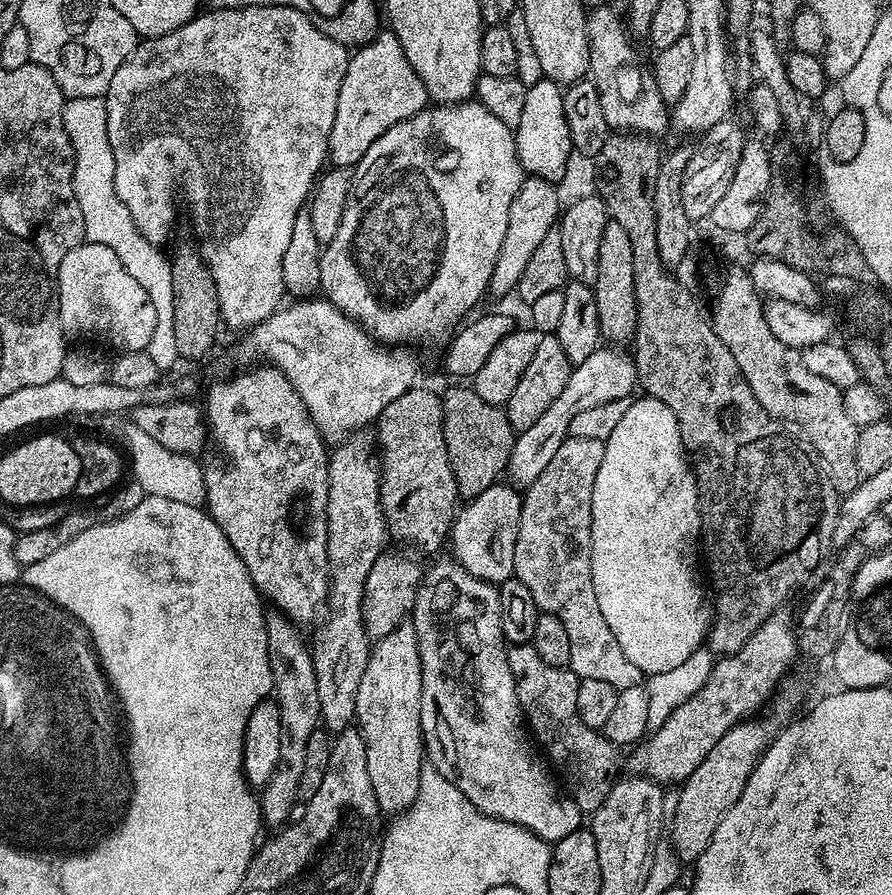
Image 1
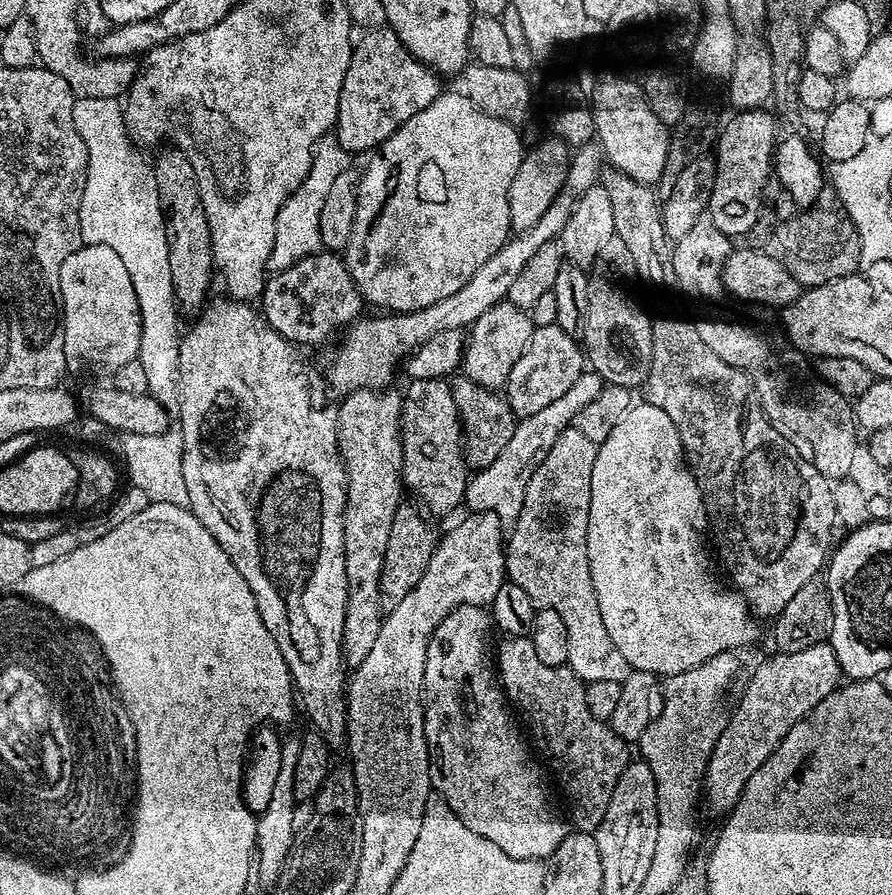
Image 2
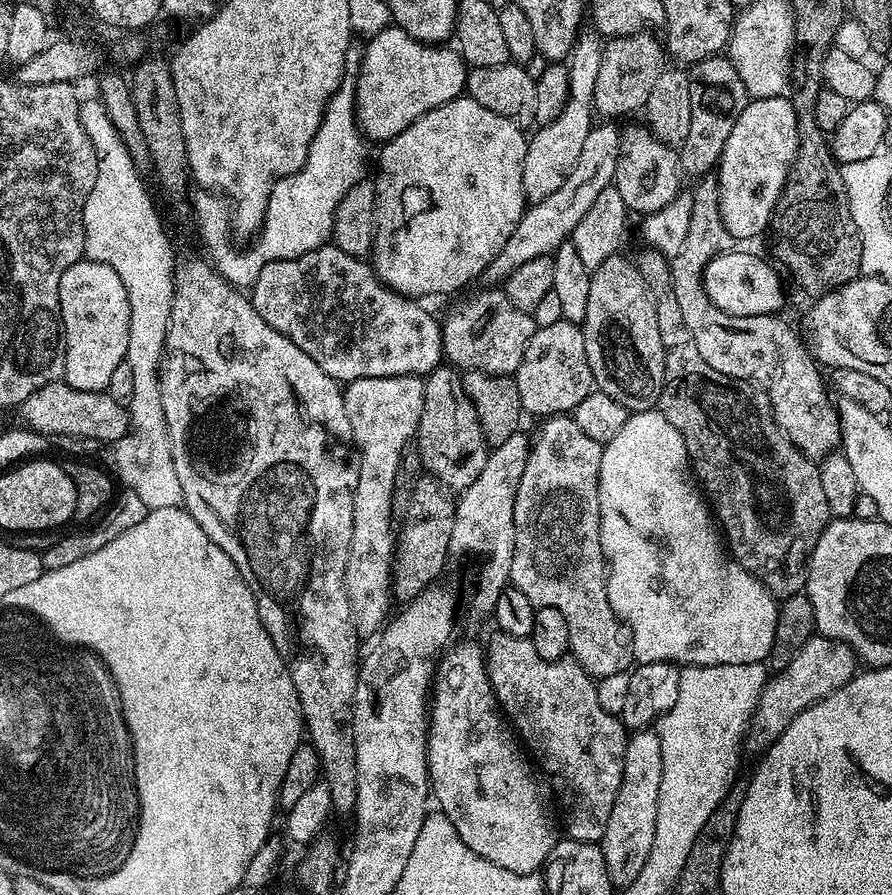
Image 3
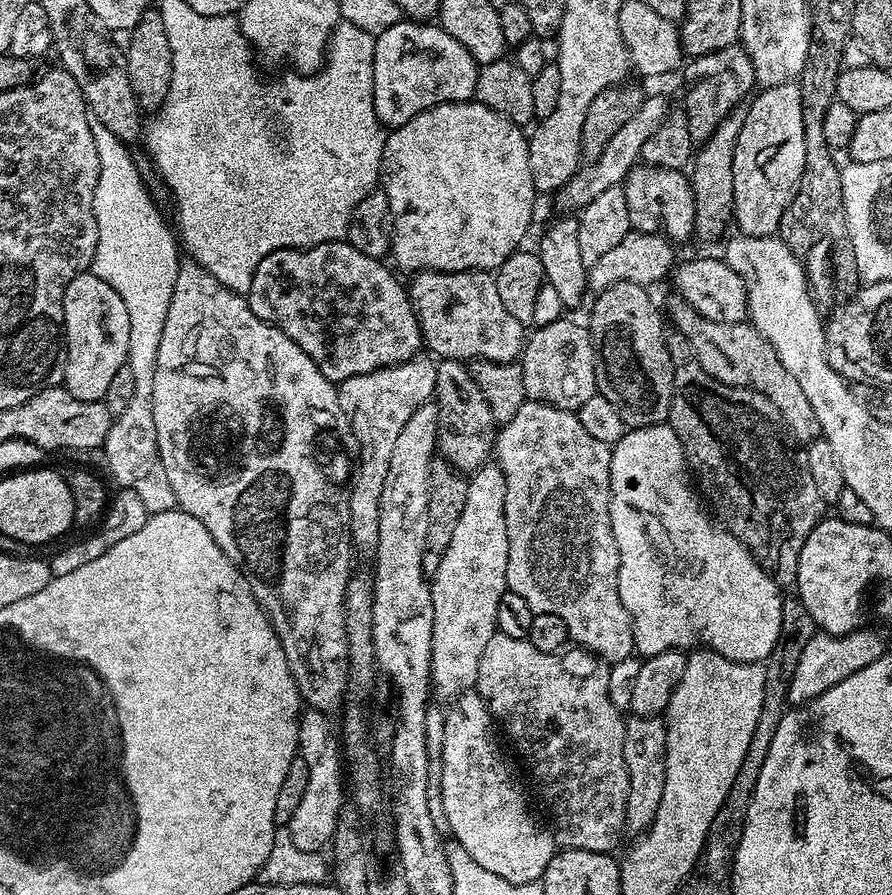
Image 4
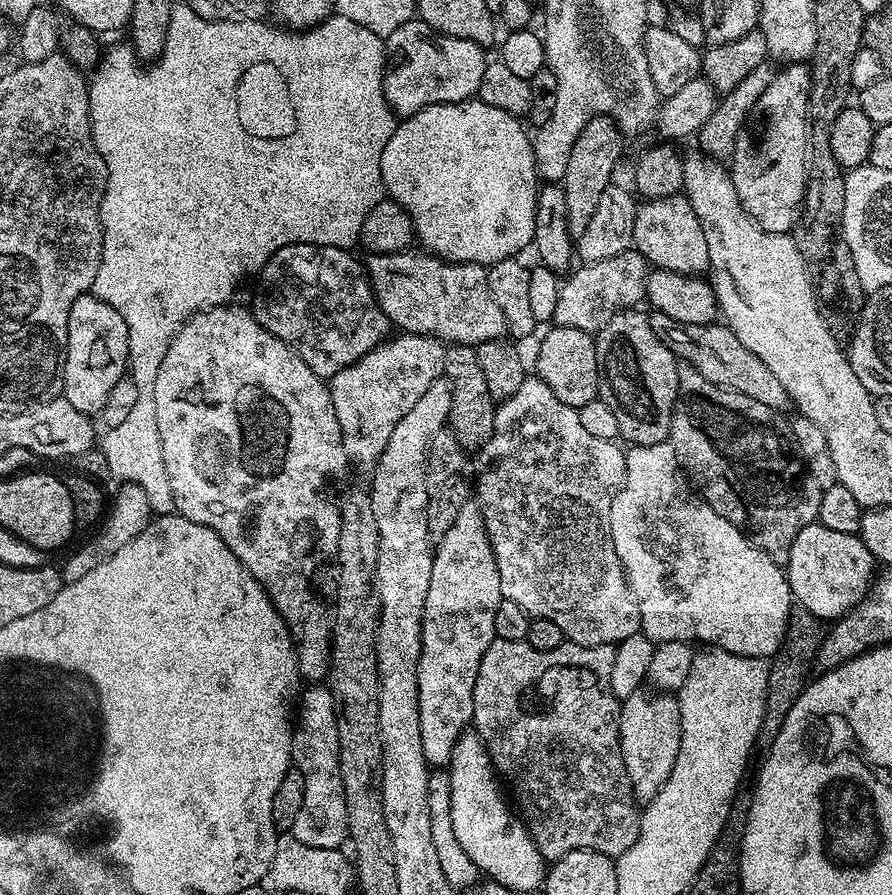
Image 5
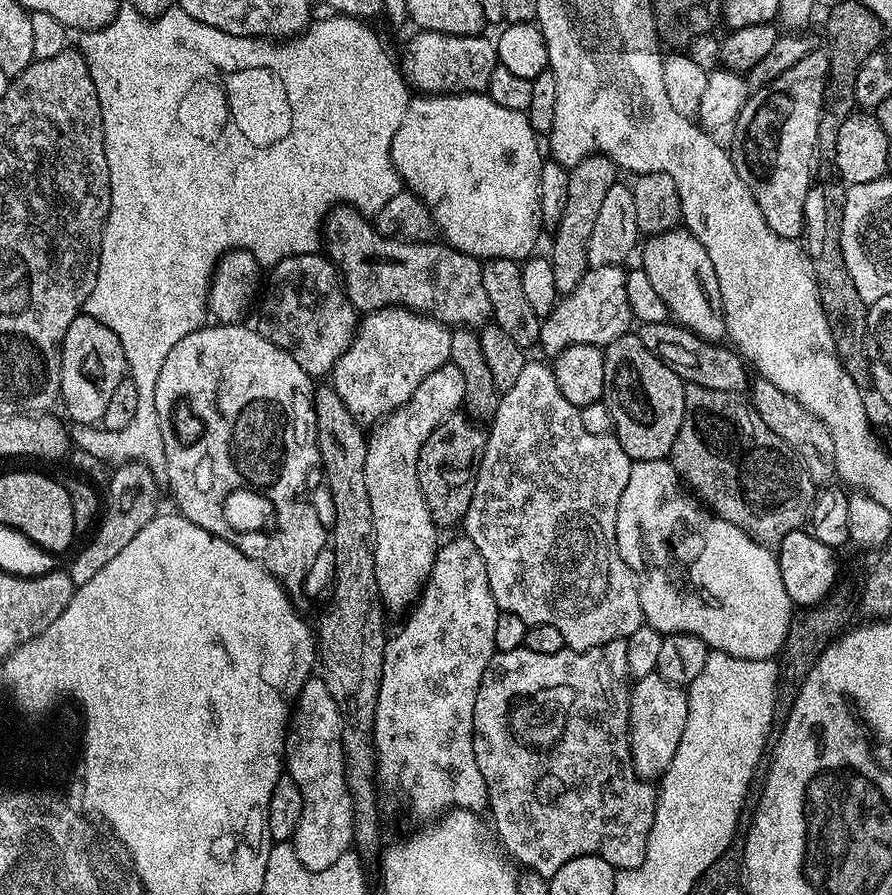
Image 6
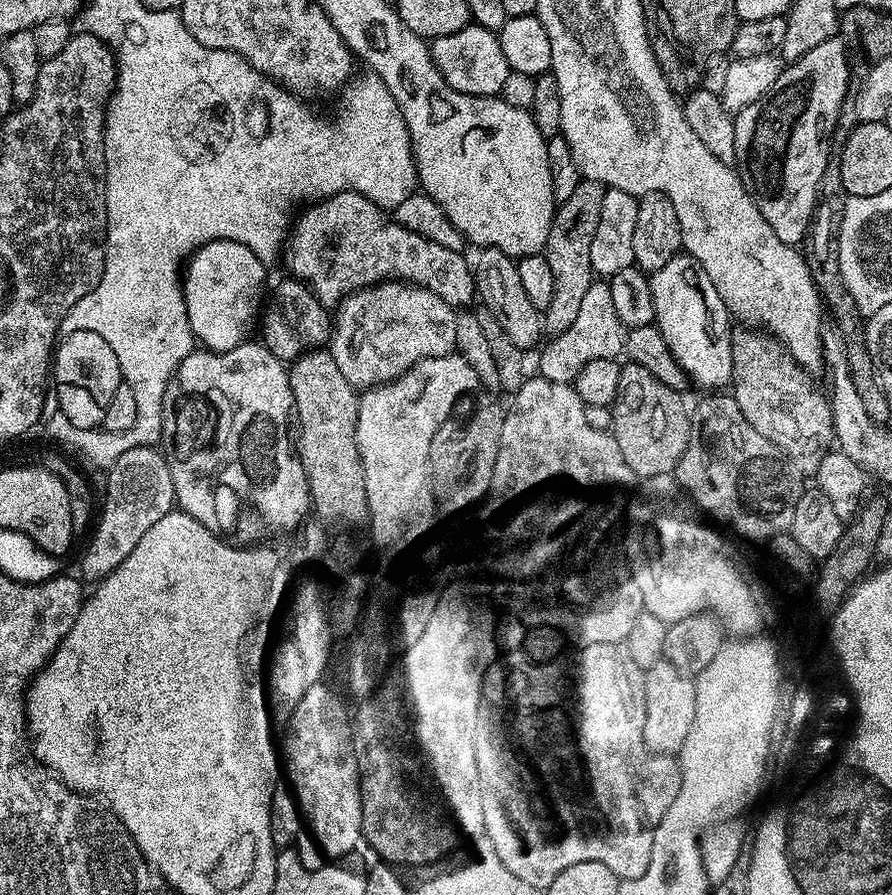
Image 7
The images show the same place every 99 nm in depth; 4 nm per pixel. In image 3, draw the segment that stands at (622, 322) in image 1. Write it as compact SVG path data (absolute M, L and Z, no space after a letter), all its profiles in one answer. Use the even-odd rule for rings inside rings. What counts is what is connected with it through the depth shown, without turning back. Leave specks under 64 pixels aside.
M621 253L606 258L591 273L589 303L582 327L595 387L610 394L614 402L622 402L629 414L653 411L659 405L664 385L664 343L652 291L635 263Z

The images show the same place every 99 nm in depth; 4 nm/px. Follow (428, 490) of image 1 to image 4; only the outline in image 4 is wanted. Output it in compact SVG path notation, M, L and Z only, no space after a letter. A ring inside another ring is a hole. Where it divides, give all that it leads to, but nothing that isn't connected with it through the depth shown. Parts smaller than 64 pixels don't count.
M440 360L437 363L434 402L440 407L436 434L439 455L461 474L471 474L489 463L496 446L498 425L465 361Z

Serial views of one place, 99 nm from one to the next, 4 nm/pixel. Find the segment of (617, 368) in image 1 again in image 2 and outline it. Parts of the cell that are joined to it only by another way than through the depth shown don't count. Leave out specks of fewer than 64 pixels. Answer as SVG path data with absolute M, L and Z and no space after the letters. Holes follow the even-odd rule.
M585 370L574 382L562 398L558 398L552 405L538 410L538 414L530 414L523 417L517 423L514 435L510 437L510 443L490 462L490 466L479 469L469 479L468 489L464 495L464 504L467 505L473 513L491 514L500 522L501 529L510 530L516 524L518 514L522 514L522 502L526 498L526 486L530 486L530 478L534 470L550 454L550 446L558 442L558 438L569 428L572 420L578 414L578 410L584 409L589 402L594 402L598 398L602 381L600 376L591 370Z

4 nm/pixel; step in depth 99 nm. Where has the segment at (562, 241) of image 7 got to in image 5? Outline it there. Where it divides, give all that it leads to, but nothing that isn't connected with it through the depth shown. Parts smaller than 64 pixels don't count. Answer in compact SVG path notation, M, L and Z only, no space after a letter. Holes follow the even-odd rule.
M608 118L591 120L582 126L582 134L573 142L570 150L570 163L565 166L566 174L562 178L564 193L566 194L566 218L570 226L570 234L574 238L580 237L586 231L594 209L602 199L602 194L608 185L613 183L616 167L620 164L620 155L624 152L622 133L615 123Z

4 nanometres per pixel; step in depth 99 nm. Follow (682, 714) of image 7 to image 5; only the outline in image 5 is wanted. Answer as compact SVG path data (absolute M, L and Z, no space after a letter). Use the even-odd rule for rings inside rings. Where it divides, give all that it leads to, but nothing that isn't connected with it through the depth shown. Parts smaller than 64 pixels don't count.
M641 690L630 694L620 705L620 742L622 761L630 778L635 799L647 802L662 790L680 745L680 702L675 695L655 690Z

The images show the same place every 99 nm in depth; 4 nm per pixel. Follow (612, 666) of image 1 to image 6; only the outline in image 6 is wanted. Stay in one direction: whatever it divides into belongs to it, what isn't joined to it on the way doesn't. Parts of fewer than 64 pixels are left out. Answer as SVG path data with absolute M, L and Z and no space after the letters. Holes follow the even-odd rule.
M529 359L522 366L521 376L515 380L514 386L510 386L501 395L498 410L490 421L490 427L487 429L488 441L484 447L484 457L480 463L480 469L476 475L474 482L474 498L470 498L470 510L466 510L462 521L463 535L469 536L474 542L474 546L478 546L478 554L482 554L482 562L486 562L486 578L490 578L490 594L494 594L494 602L502 612L510 614L518 614L518 618L522 618L528 624L545 624L546 626L554 626L564 639L565 645L574 651L590 651L592 647L600 647L603 644L614 642L615 639L627 640L630 634L634 634L634 630L645 627L644 615L642 614L642 602L640 601L640 585L636 582L636 575L630 570L630 566L622 558L622 554L618 550L618 542L616 541L616 519L618 518L618 502L622 498L622 490L626 490L626 481L630 478L630 470L634 461L626 454L626 450L622 450L622 446L616 441L615 435L609 434L590 434L586 430L586 426L582 426L582 418L580 417L580 409L575 408L570 402L566 402L566 398L562 398L562 390L558 390L558 382L554 378L551 367L546 363L539 364L538 361Z

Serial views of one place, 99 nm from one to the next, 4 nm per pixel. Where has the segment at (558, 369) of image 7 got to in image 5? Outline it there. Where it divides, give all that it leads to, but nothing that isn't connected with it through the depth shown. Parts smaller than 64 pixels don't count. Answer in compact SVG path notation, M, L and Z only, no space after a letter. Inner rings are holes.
M629 250L614 254L614 258L602 258L602 262L581 263L579 267L567 277L568 281L565 279L560 285L558 306L554 306L552 315L552 320L559 327L577 328L595 334L617 312L631 309L639 305L639 300L645 299L644 283L648 281L650 265L640 252Z

